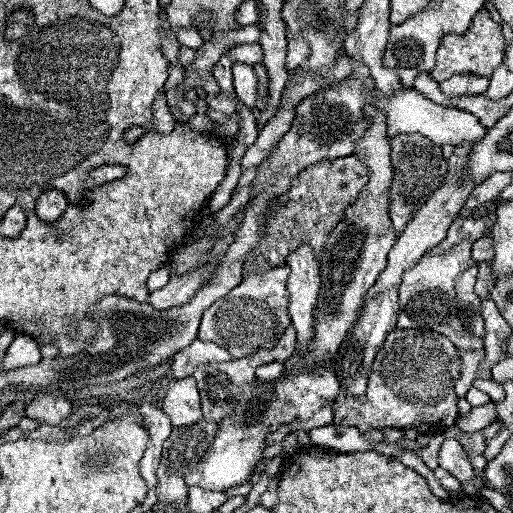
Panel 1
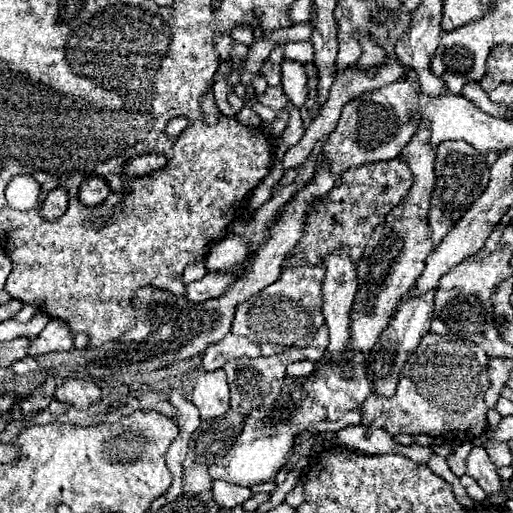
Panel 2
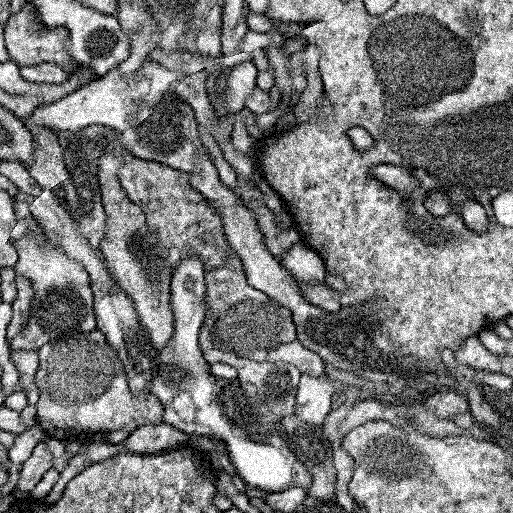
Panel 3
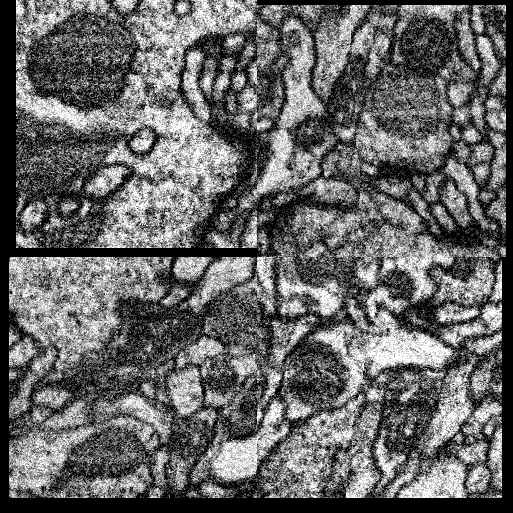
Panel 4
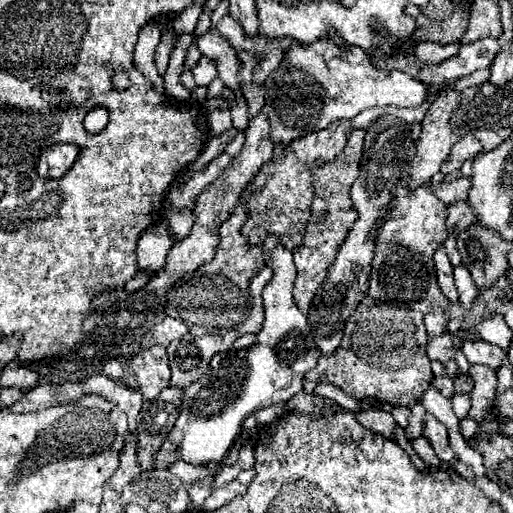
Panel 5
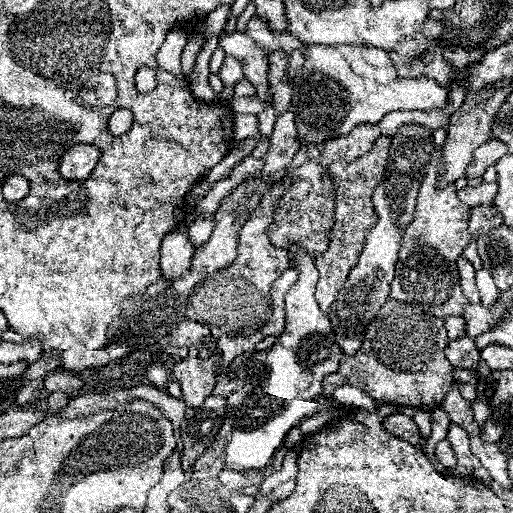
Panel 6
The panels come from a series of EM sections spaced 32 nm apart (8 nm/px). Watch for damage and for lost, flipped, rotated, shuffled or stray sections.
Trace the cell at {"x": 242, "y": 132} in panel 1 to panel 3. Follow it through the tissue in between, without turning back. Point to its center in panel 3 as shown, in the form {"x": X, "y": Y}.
{"x": 242, "y": 144}

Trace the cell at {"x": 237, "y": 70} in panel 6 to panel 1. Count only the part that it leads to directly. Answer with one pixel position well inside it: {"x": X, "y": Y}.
{"x": 222, "y": 102}

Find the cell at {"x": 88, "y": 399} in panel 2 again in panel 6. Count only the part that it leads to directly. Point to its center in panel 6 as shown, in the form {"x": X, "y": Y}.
{"x": 61, "y": 381}

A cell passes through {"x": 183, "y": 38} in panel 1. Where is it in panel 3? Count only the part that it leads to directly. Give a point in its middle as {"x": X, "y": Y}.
{"x": 292, "y": 45}

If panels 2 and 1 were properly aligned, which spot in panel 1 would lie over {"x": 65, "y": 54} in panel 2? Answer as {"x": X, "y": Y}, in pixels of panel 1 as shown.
{"x": 16, "y": 70}

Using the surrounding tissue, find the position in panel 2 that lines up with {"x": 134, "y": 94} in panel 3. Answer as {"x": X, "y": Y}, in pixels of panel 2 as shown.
{"x": 421, "y": 109}

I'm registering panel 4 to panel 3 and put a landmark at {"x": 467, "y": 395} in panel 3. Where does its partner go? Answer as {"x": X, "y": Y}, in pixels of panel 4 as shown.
{"x": 33, "y": 391}

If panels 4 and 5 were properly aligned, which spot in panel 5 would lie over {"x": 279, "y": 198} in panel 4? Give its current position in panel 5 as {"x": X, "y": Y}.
{"x": 262, "y": 414}

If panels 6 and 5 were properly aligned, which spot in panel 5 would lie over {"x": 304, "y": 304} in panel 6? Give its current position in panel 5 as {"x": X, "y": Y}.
{"x": 282, "y": 301}

